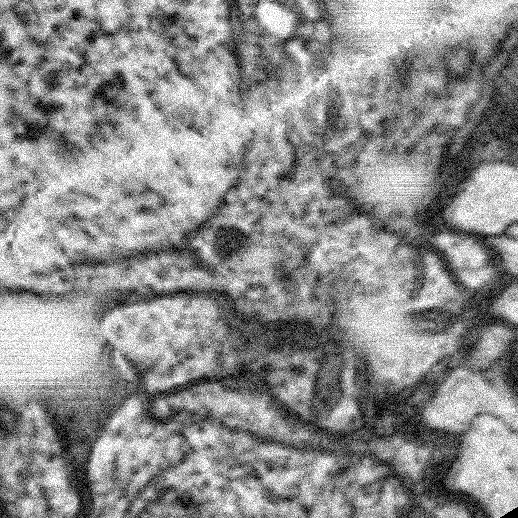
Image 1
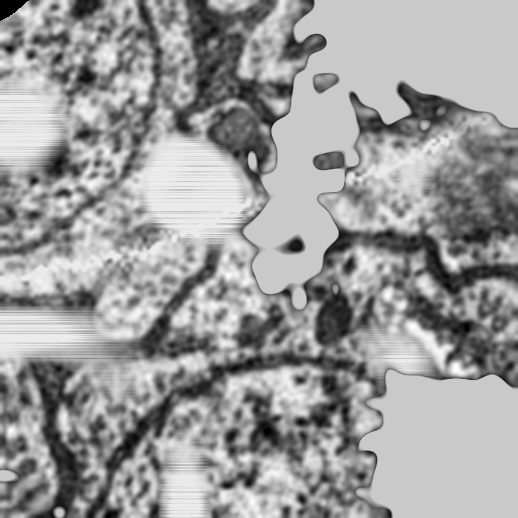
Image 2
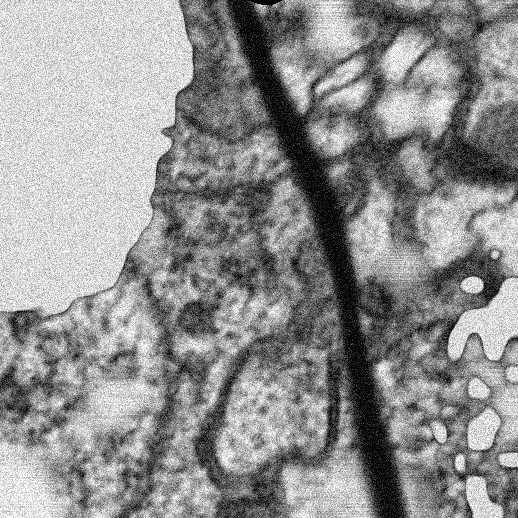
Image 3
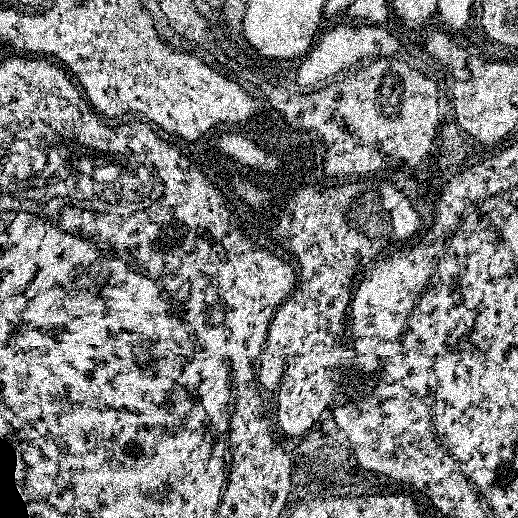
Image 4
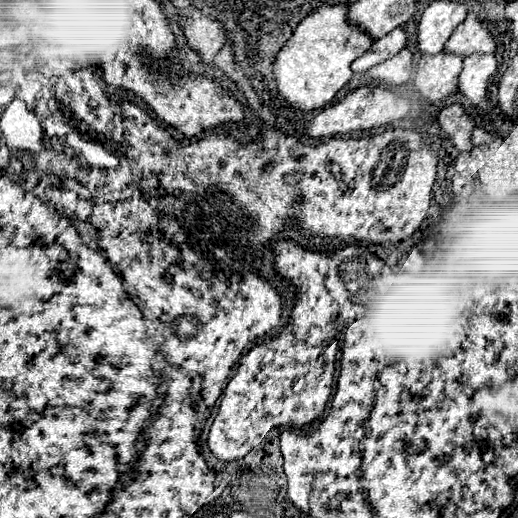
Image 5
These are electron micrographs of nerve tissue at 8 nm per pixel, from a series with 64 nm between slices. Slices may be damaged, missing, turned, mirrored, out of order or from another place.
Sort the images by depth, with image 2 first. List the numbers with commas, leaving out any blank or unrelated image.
2, 4, 5, 3, 1

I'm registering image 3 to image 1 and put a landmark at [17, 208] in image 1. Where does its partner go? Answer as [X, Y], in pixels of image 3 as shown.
[46, 454]

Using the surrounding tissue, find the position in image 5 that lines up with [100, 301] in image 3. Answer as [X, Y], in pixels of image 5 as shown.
[84, 302]

